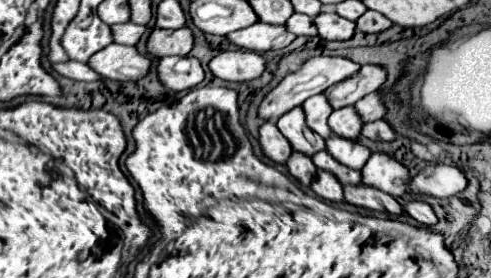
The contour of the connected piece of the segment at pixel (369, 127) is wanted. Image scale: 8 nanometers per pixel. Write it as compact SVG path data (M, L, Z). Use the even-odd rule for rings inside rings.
M381 119L363 125L361 135L365 139L371 139L371 141L391 141L391 139L395 139L395 133L391 131L391 127L385 121L381 121Z

